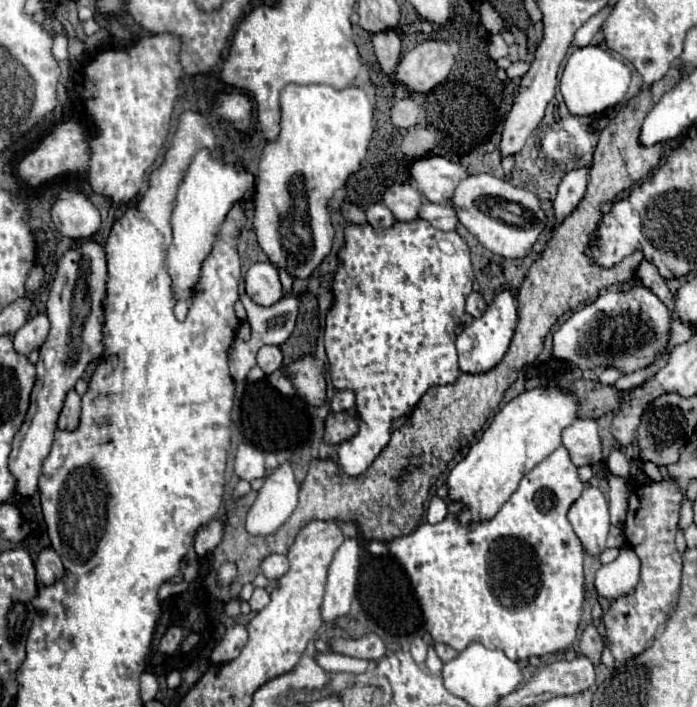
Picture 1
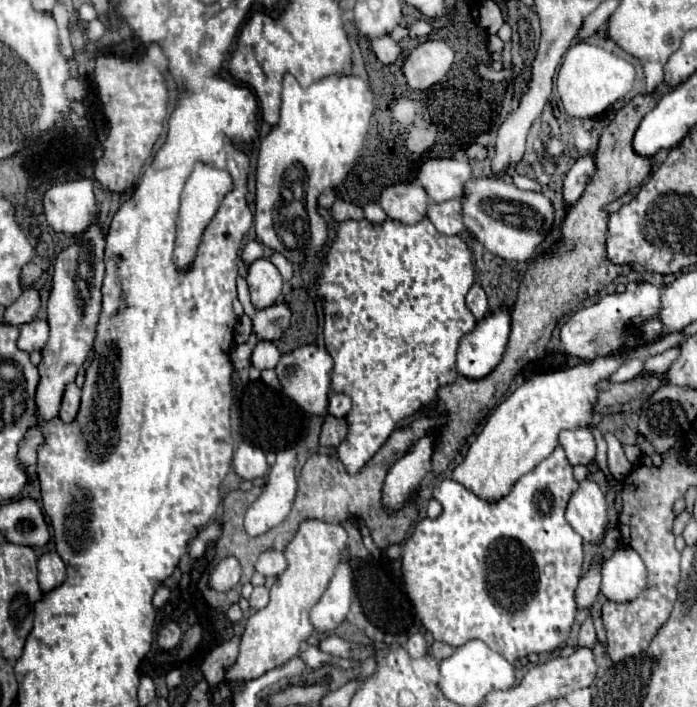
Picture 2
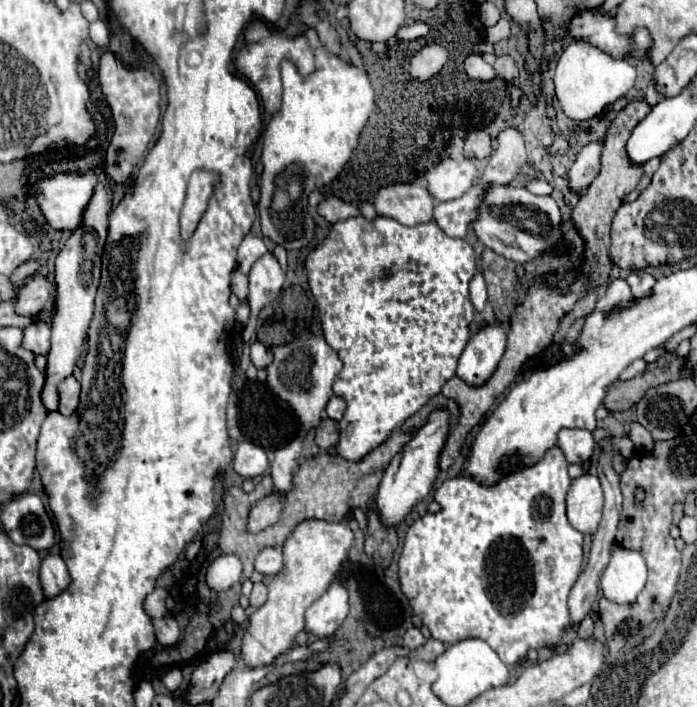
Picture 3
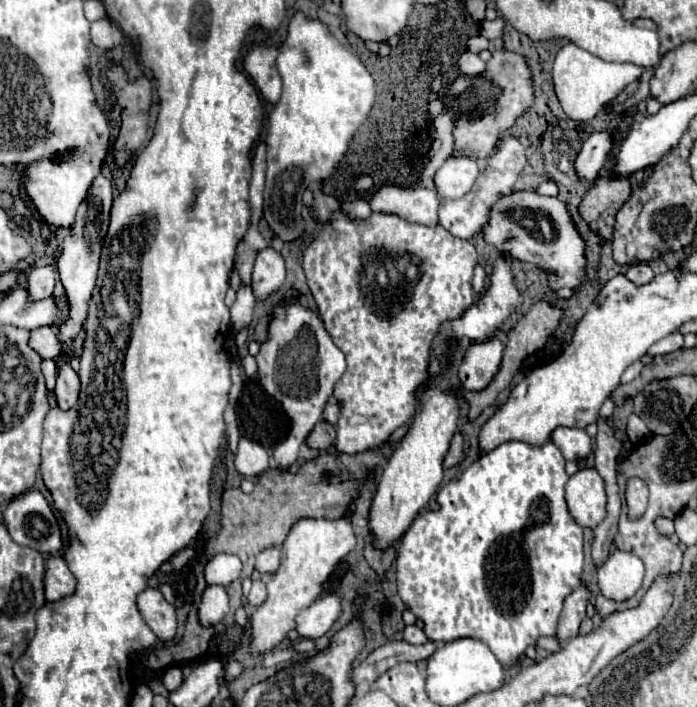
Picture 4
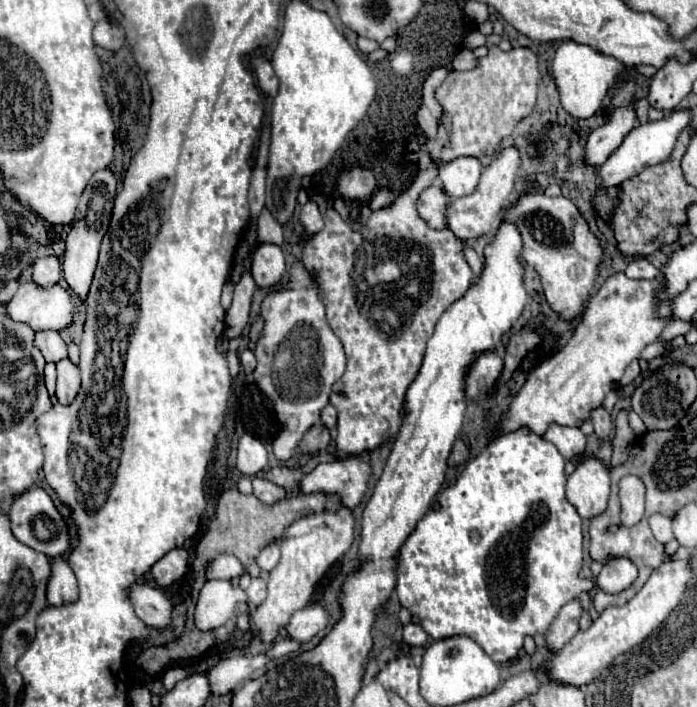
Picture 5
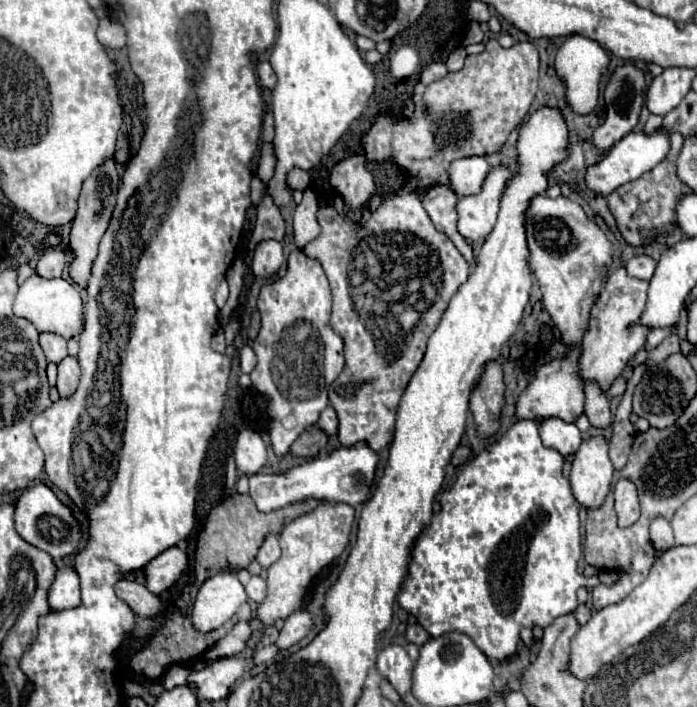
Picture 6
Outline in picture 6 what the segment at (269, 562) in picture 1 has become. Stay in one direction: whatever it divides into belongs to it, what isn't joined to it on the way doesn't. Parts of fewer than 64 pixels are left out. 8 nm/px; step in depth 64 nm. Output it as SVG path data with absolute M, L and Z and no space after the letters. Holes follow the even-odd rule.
M270 534L270 536L266 536L264 544L260 546L260 550L258 550L258 554L256 554L256 560L260 562L262 568L270 568L278 558L280 558L278 536L276 536L276 534Z

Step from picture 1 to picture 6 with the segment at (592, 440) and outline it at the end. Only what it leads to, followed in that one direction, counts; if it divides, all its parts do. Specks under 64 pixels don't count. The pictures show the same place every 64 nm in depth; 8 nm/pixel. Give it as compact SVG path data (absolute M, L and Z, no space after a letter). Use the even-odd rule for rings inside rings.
M548 418L542 422L540 438L548 448L558 450L564 458L572 456L582 444L582 432L576 424L566 424L558 418Z

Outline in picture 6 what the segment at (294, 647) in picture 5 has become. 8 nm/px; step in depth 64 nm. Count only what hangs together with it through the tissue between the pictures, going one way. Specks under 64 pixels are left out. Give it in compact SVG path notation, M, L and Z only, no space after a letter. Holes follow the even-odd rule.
M264 646L262 650L258 650L258 652L254 652L254 660L256 660L256 664L262 664L262 662L268 662L270 658L274 658L276 654L280 654L282 650L278 648L278 646Z

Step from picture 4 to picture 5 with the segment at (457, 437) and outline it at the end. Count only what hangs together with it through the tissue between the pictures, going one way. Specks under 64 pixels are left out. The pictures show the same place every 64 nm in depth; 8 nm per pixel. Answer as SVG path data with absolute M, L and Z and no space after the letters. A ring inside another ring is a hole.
M456 440L456 442L454 442L454 448L452 448L452 452L450 452L450 458L448 458L448 466L462 464L466 458L468 458L468 448L464 446L462 440Z

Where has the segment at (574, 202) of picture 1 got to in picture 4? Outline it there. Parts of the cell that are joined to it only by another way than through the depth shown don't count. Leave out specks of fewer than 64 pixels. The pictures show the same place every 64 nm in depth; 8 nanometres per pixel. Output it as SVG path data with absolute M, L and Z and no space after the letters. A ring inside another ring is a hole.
M596 132L592 134L584 144L582 150L576 156L574 168L580 180L592 182L598 172L604 168L606 160L610 158L612 150L614 150L614 138L610 132Z

